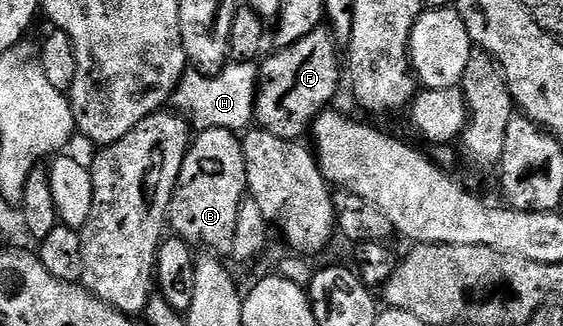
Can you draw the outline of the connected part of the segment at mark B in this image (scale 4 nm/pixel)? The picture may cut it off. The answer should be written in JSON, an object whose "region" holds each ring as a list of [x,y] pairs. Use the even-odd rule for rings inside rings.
{"region":[[[201,130],[192,139],[177,187],[169,205],[168,229],[194,248],[210,246],[210,251],[232,251],[235,226],[239,224],[239,208],[249,189],[247,160],[241,138],[232,130]],[[197,135],[198,138],[197,138]]]}

